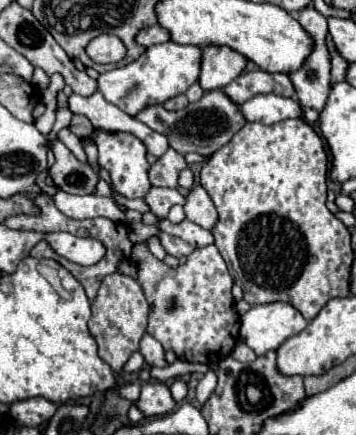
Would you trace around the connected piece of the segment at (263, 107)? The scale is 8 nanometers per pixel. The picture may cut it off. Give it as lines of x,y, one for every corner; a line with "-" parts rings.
275,93
251,97
239,109
241,109
241,113
247,121
257,121
257,123
263,123
263,125
273,125
277,121
303,115
299,103
295,99
281,97
281,95
275,95

